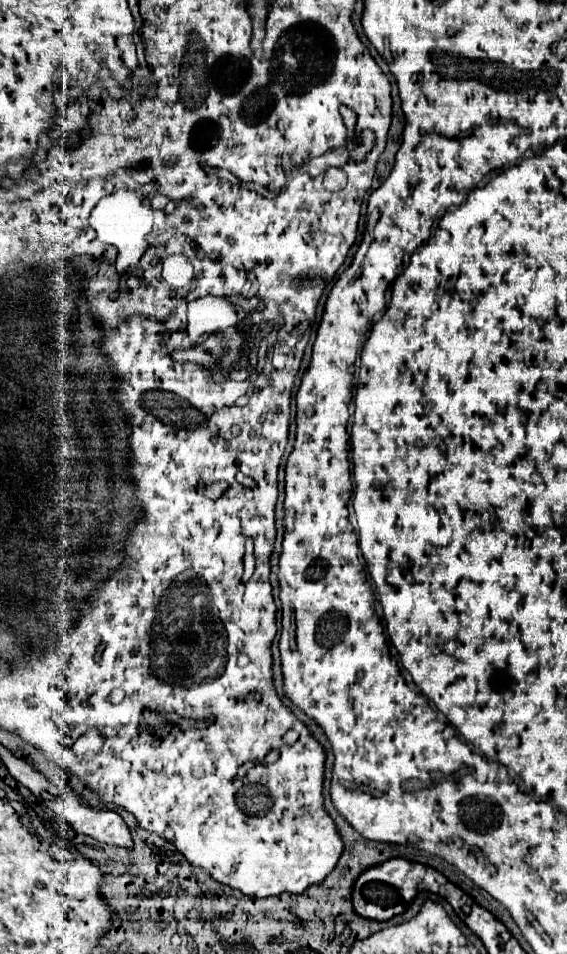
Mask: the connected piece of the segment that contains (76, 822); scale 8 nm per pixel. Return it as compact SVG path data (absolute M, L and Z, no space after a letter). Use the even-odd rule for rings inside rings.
M80 806L82 812L78 812L74 818L70 818L76 834L86 834L94 840L114 844L114 846L126 846L132 848L132 836L124 820L110 810L94 810L90 806Z

